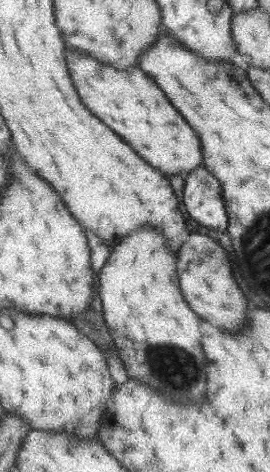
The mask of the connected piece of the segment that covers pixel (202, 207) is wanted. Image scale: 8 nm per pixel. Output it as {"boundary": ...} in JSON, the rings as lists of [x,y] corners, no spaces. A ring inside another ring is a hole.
{"boundary":[[[202,166],[186,174],[182,204],[188,216],[200,226],[218,232],[227,228],[228,217],[222,200],[221,186]]]}

